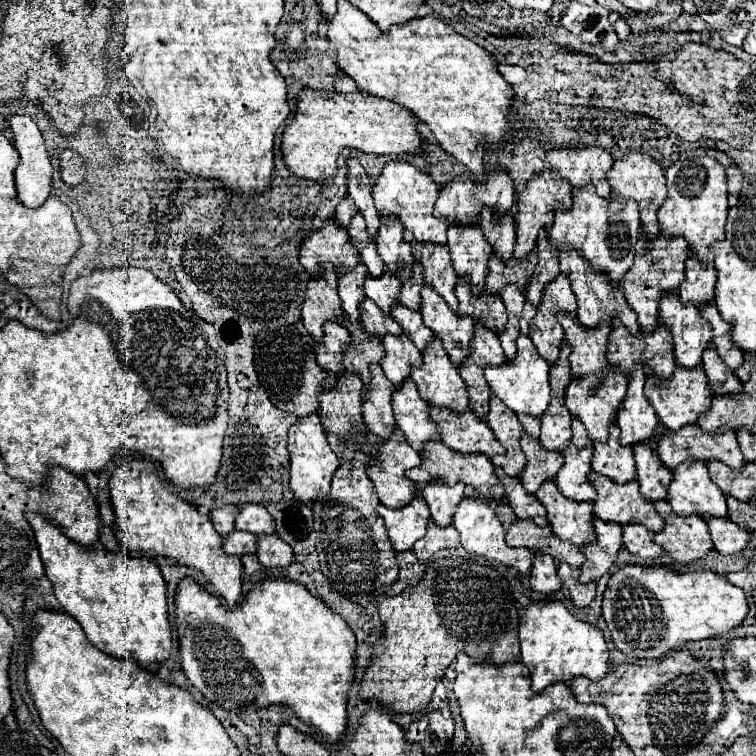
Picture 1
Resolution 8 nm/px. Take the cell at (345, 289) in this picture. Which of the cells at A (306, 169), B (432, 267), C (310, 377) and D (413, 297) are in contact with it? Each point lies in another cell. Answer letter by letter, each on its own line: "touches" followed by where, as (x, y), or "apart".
A: apart
B: apart
C: apart
D: apart

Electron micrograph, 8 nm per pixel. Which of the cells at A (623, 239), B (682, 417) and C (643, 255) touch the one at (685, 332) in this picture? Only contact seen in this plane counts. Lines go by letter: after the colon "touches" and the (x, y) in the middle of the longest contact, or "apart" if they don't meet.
A: apart
B: touches (687, 367)
C: touches (660, 302)

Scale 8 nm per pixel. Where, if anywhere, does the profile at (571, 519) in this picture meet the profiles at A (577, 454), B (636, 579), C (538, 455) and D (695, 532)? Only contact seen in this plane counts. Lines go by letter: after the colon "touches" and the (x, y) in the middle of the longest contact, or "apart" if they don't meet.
A: touches (568, 496)
B: apart
C: touches (542, 484)
D: apart

